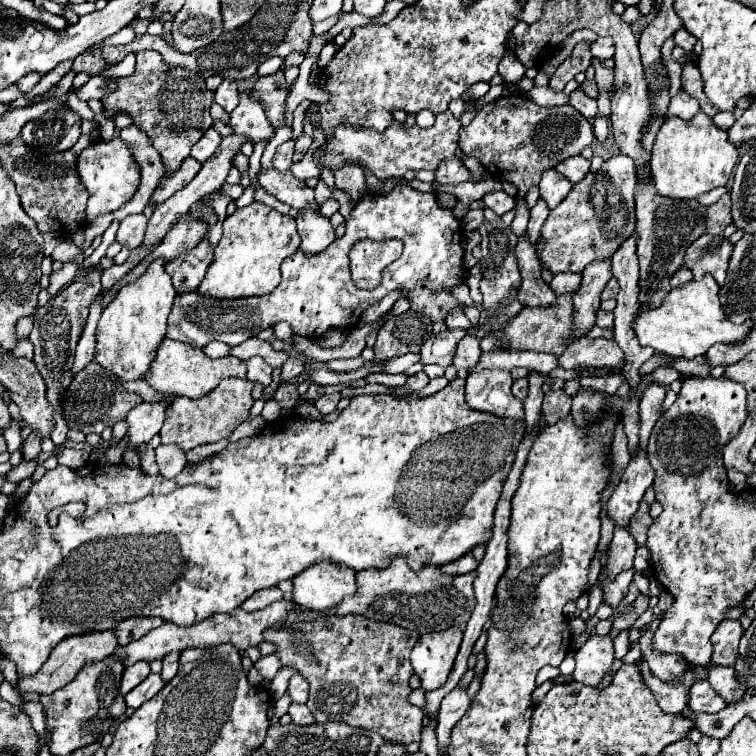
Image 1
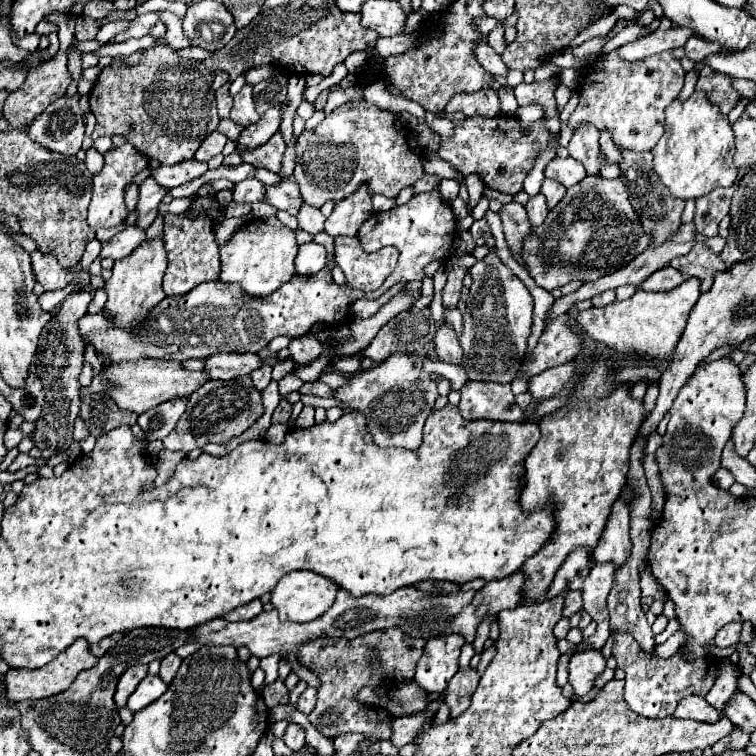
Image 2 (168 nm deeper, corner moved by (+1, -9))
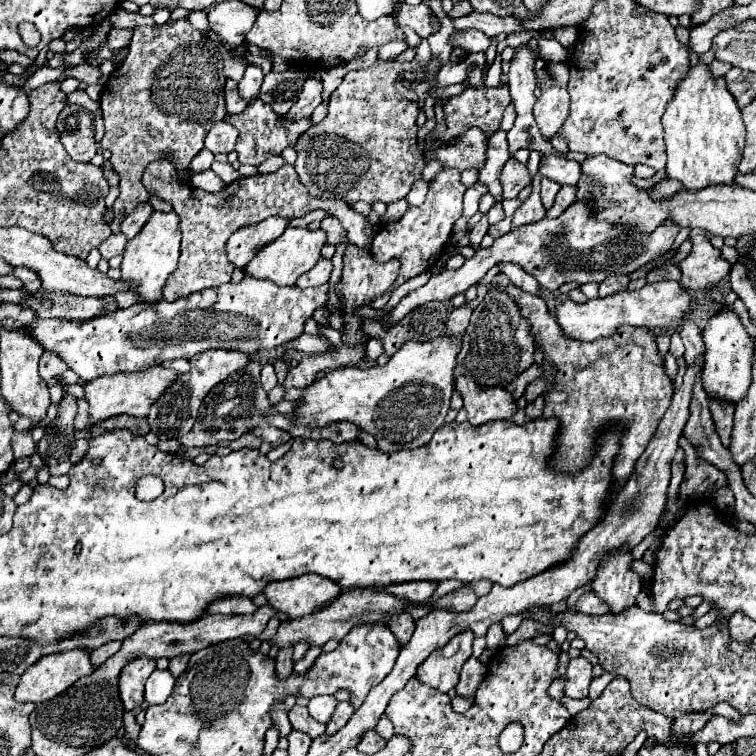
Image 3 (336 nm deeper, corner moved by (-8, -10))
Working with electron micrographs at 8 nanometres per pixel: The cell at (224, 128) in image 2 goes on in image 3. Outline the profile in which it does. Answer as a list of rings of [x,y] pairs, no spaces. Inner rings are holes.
[[[260,100],[250,102],[242,114],[234,114],[234,116],[228,114],[226,120],[240,130],[240,136],[238,136],[238,142],[236,142],[236,152],[238,152],[240,164],[254,164],[254,166],[262,164],[268,156],[280,154],[284,148],[294,146],[298,136],[302,136],[302,132],[306,132],[312,126],[310,118],[286,120],[284,116],[276,116],[274,110]]]

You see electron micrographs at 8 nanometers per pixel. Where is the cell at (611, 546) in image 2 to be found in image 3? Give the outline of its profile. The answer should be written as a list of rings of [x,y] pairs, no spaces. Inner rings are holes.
[[[628,548],[620,550],[618,554],[610,554],[602,560],[598,576],[592,582],[592,590],[610,606],[612,614],[632,608],[638,592],[642,590],[640,576],[630,570],[630,564],[632,556]]]

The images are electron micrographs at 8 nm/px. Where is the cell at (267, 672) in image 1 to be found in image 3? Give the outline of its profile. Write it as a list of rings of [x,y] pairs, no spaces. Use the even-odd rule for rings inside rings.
[[[298,704],[288,712],[288,718],[290,718],[294,730],[300,730],[300,732],[308,734],[310,738],[318,738],[318,736],[324,734],[324,730],[326,730],[324,724],[316,722],[316,720],[308,714],[308,710],[306,710],[304,706],[298,706]]]

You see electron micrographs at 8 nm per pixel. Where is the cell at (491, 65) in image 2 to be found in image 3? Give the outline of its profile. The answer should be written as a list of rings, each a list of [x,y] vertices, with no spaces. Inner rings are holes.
[[[460,30],[460,32],[454,32],[448,40],[452,48],[464,48],[466,52],[486,52],[490,42],[492,38],[488,38],[480,30]]]

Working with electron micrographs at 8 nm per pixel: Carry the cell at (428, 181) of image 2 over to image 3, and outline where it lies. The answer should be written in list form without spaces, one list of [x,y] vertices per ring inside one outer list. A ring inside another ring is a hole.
[[[416,180],[416,182],[412,184],[408,196],[406,196],[406,202],[408,202],[410,206],[420,206],[420,204],[424,202],[424,198],[426,198],[426,190],[428,190],[428,182]]]

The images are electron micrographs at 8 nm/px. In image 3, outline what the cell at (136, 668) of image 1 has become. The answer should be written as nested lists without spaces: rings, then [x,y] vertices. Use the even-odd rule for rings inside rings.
[[[136,658],[128,662],[128,666],[124,666],[118,680],[118,692],[124,710],[140,708],[140,704],[144,702],[144,684],[154,670],[156,670],[156,660],[152,658]]]

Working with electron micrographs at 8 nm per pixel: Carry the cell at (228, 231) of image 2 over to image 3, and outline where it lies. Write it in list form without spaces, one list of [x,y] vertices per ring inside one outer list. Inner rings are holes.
[[[268,218],[256,226],[240,228],[236,234],[230,236],[226,244],[228,260],[236,268],[244,268],[256,254],[256,248],[272,242],[272,238],[280,238],[280,234],[286,230],[288,220],[284,218]]]

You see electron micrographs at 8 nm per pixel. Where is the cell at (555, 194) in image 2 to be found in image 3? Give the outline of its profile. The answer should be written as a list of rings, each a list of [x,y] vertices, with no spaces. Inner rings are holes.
[[[562,186],[560,192],[556,194],[554,206],[546,212],[546,216],[548,218],[558,218],[564,212],[564,208],[568,208],[574,202],[574,198],[576,198],[576,188],[574,186]]]

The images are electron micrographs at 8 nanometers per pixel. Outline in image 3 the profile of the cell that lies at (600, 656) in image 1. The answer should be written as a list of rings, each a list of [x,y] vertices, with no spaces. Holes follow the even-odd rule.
[[[574,658],[570,660],[566,668],[566,686],[564,686],[564,696],[570,698],[586,698],[588,696],[588,686],[592,682],[592,664],[584,658]]]

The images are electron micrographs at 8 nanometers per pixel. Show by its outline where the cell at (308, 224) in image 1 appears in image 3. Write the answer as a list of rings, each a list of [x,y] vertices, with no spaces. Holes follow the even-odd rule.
[[[320,258],[318,264],[312,270],[304,272],[298,278],[296,288],[308,288],[308,286],[322,286],[322,284],[326,284],[328,278],[330,278],[330,270],[332,270],[332,262],[326,260],[326,258]]]

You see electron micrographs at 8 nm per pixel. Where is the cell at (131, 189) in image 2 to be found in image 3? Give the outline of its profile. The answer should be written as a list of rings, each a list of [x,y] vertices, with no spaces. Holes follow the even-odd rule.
[[[178,20],[174,24],[164,26],[136,26],[130,42],[130,52],[124,62],[116,66],[110,74],[110,80],[102,88],[100,106],[102,118],[106,126],[106,134],[102,138],[102,148],[112,152],[110,166],[120,176],[120,196],[116,198],[112,212],[114,218],[110,222],[113,233],[120,233],[120,224],[138,204],[148,202],[148,192],[142,188],[142,172],[144,168],[160,160],[162,154],[172,154],[176,158],[176,168],[184,170],[192,158],[204,146],[204,134],[212,128],[212,122],[218,122],[226,116],[224,106],[224,84],[226,78],[222,74],[222,54],[218,52],[218,44],[212,42],[206,34],[196,30],[188,20]]]

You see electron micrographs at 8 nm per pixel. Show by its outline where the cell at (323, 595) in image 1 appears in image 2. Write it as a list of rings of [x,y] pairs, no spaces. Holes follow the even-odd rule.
[[[315,571],[287,573],[271,593],[281,621],[307,623],[321,617],[335,601],[339,585]]]

